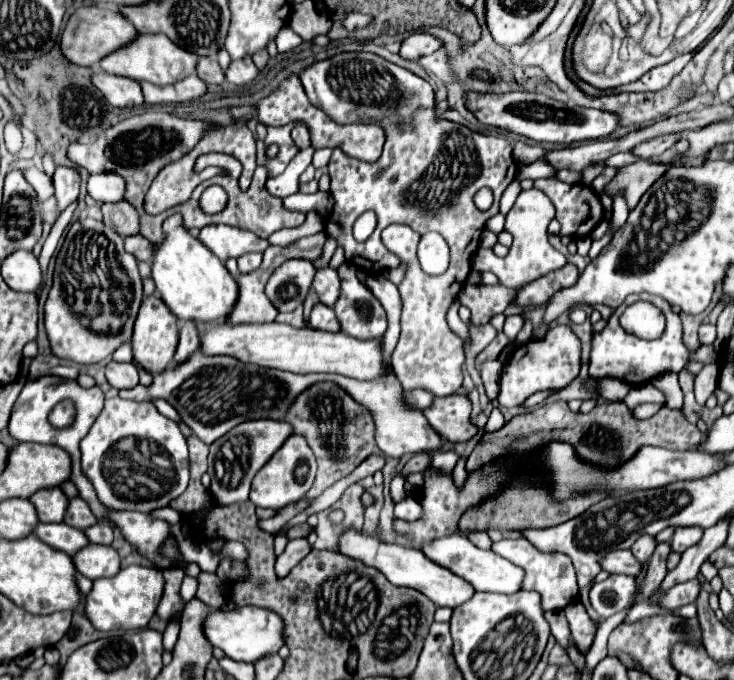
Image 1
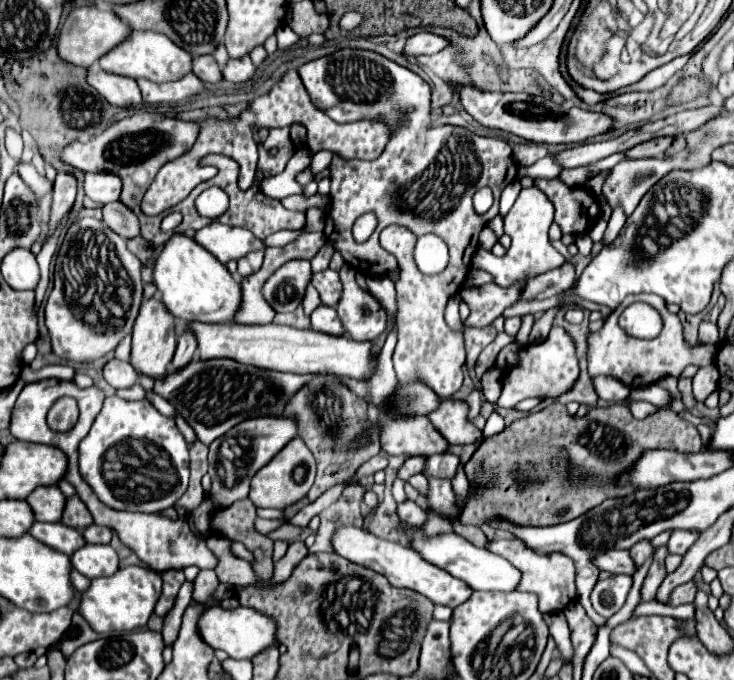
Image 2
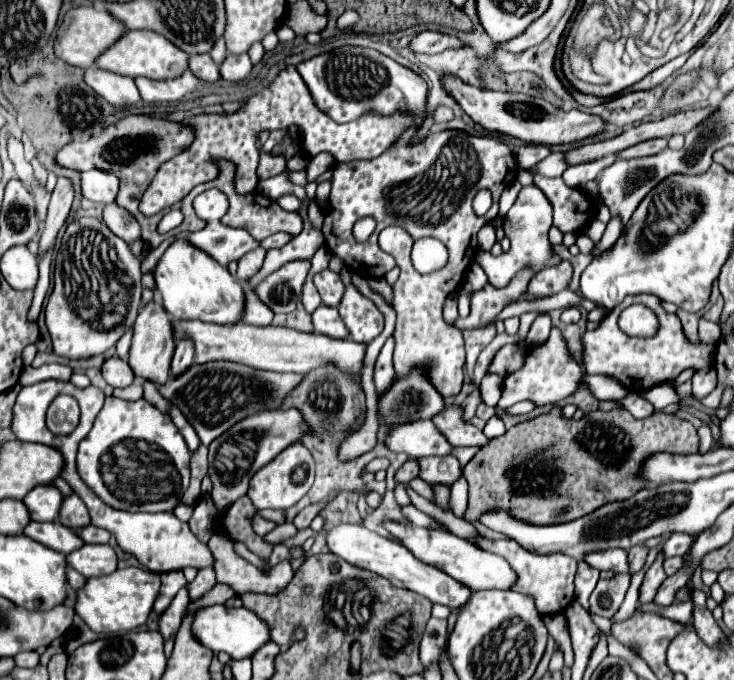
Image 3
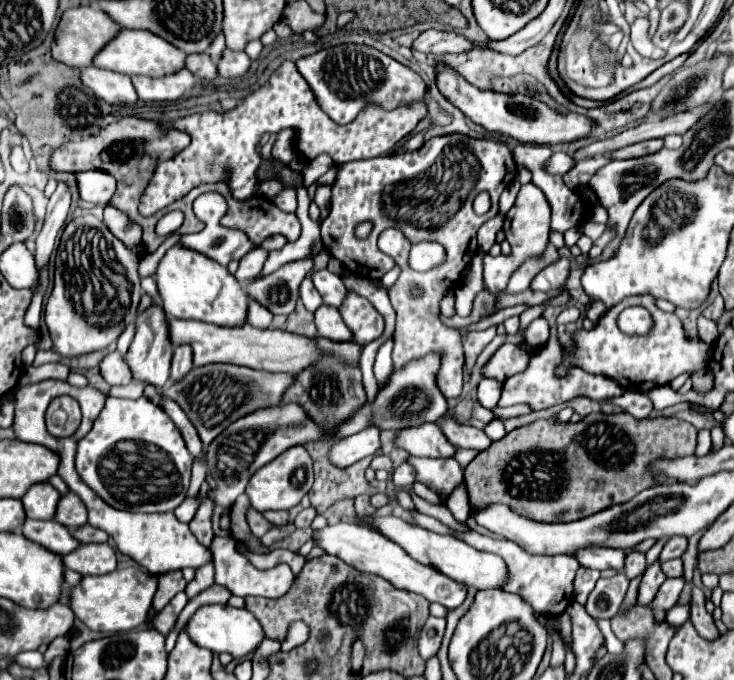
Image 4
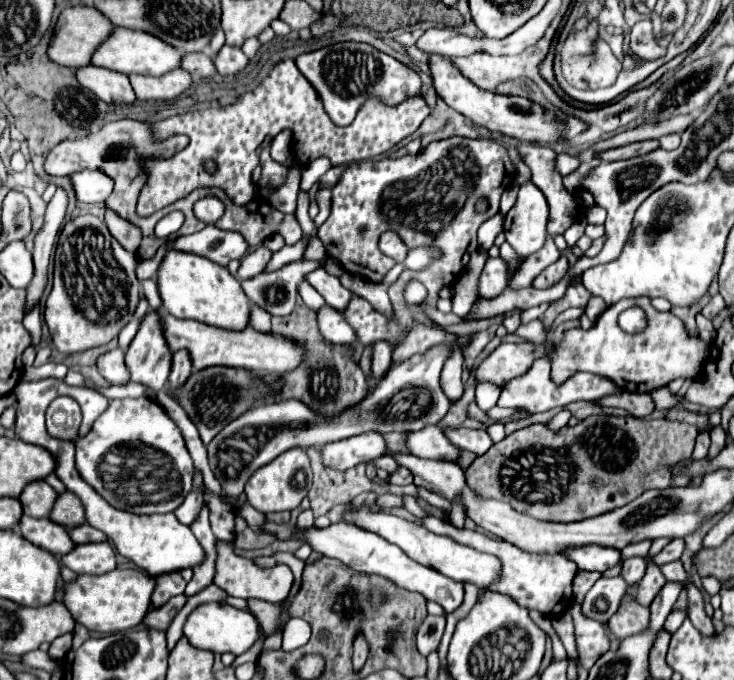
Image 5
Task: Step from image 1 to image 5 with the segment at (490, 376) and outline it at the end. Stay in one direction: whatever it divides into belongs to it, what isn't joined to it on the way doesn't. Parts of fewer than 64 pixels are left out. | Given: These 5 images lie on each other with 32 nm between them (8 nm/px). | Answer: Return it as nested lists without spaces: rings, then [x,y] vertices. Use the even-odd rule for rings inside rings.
[[[484,382],[484,384],[476,386],[476,400],[474,402],[478,404],[480,410],[490,410],[490,408],[496,406],[498,396],[500,396],[500,388],[494,386],[494,384]]]

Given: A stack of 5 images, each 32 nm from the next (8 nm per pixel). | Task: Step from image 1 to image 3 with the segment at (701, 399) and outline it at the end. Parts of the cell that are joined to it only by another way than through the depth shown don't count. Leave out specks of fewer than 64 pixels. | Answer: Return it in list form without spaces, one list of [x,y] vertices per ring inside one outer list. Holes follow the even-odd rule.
[[[708,367],[695,372],[692,381],[692,393],[696,399],[701,400],[706,397],[717,384],[717,374],[714,368]]]

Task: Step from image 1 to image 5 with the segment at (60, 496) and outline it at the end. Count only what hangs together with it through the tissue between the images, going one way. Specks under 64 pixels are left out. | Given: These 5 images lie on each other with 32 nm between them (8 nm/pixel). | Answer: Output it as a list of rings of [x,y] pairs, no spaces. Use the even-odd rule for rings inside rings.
[[[36,480],[30,482],[22,494],[20,494],[20,504],[24,514],[28,516],[36,516],[36,518],[48,518],[48,512],[56,500],[56,492],[52,486],[48,486],[44,480]]]

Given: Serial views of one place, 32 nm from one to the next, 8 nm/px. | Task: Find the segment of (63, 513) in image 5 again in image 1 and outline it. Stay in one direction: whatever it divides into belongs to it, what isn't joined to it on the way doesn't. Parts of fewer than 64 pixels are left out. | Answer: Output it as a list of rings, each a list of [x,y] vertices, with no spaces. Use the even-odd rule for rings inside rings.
[[[72,498],[68,502],[68,510],[66,510],[66,516],[64,516],[64,524],[68,526],[74,526],[74,528],[80,528],[80,530],[86,530],[90,528],[92,524],[96,524],[96,516],[90,512],[88,504],[82,500],[82,498]]]

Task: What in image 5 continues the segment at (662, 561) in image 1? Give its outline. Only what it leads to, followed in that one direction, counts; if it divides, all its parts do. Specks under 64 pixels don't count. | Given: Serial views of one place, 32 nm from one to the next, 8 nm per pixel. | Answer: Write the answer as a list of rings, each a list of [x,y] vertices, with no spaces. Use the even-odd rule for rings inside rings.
[[[648,566],[644,580],[638,584],[638,590],[636,590],[636,602],[640,606],[650,606],[664,584],[666,584],[666,578],[662,576],[662,572],[658,568]]]

